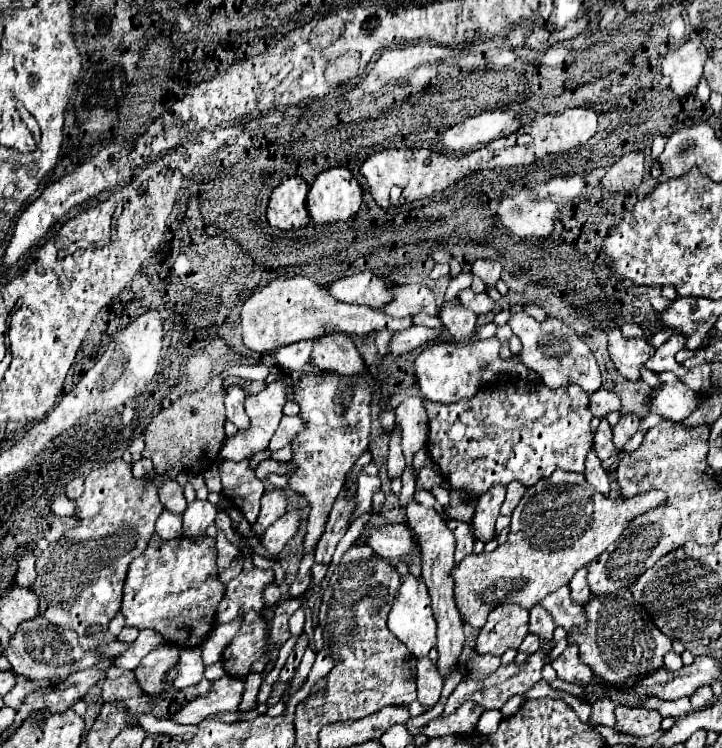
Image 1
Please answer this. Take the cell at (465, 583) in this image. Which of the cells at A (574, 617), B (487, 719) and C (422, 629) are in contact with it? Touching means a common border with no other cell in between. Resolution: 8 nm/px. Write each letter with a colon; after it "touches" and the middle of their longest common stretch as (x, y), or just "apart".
A: touches (551, 592)
B: apart
C: apart

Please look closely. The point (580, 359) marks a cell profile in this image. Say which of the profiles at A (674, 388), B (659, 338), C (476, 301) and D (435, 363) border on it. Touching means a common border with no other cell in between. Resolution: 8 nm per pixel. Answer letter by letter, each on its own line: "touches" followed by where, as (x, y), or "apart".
A: apart
B: apart
C: apart
D: touches (524, 364)

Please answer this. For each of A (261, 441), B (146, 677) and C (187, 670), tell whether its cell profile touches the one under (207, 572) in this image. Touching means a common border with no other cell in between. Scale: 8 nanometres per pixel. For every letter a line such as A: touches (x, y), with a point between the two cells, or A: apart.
A: apart
B: touches (174, 644)
C: touches (189, 646)

